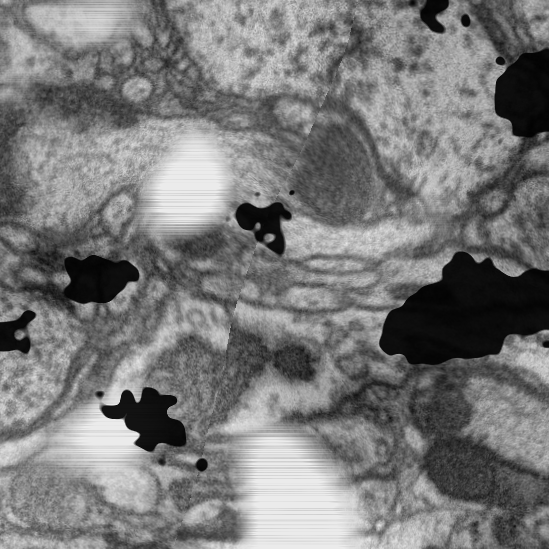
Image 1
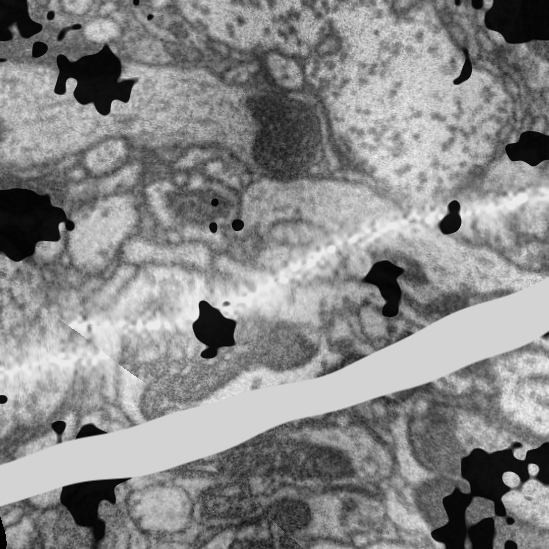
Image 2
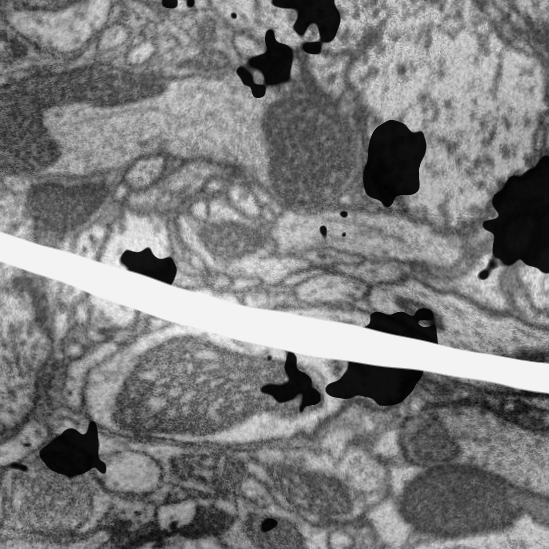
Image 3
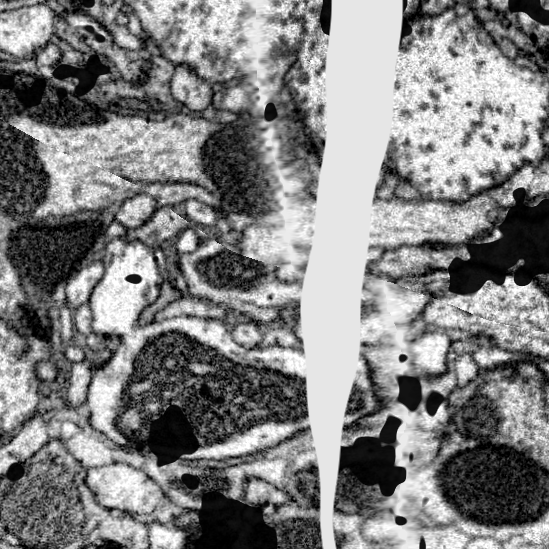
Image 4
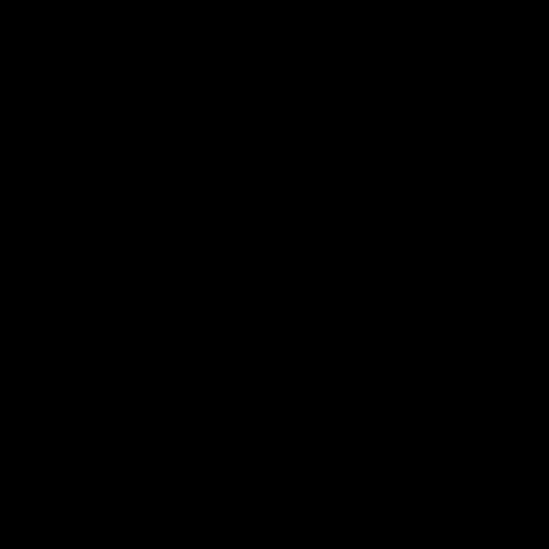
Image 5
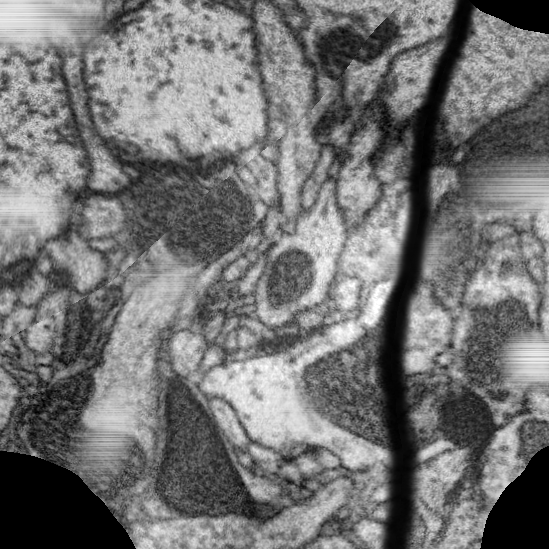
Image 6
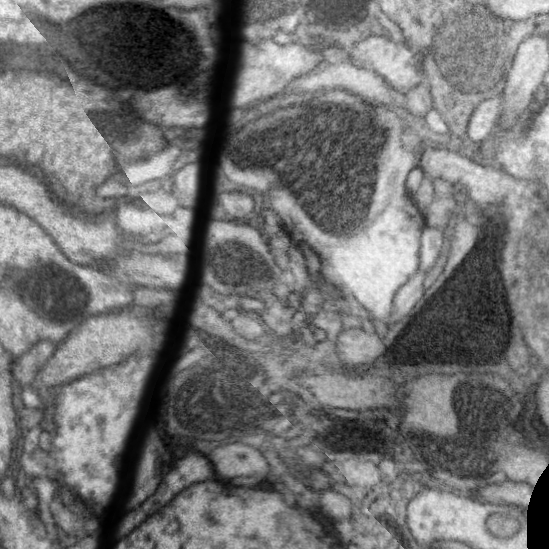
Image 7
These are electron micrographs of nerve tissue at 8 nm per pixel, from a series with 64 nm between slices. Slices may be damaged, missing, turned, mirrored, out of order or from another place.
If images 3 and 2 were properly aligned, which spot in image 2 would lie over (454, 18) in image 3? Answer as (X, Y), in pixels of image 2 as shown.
(417, 38)

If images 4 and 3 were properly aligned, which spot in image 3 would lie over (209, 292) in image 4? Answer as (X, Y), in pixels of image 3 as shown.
(222, 267)

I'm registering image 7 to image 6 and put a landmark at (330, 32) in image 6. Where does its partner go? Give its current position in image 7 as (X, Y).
(45, 311)

